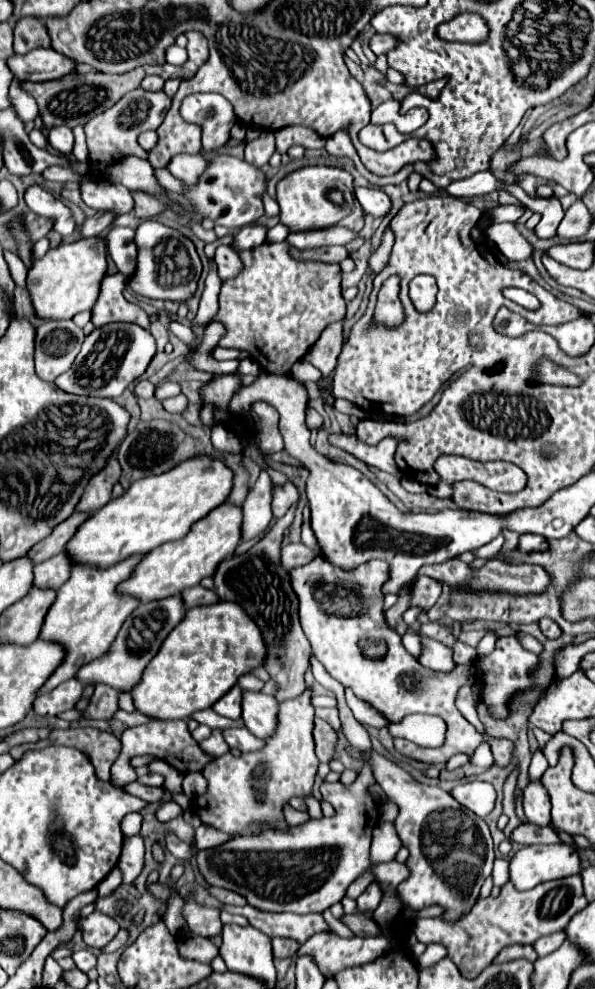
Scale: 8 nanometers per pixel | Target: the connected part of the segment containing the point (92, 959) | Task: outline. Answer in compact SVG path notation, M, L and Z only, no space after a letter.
M90 949L76 951L76 953L72 955L72 959L74 959L76 967L78 967L80 971L84 971L84 973L88 973L92 967L96 967L96 955L94 955Z

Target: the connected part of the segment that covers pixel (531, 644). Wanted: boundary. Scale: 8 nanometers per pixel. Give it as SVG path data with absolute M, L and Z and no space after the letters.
M518 633L518 639L520 639L520 643L522 643L528 651L532 651L532 653L536 653L536 655L542 653L542 643L540 643L538 639L534 639L534 637L526 635L526 633Z

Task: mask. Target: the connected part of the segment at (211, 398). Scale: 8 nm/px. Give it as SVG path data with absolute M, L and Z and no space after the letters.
M236 374L214 377L208 385L202 387L202 399L204 407L200 413L200 419L206 425L216 425L212 417L212 405L218 405L222 409L228 409L228 401L231 401L233 395L239 390L241 381Z

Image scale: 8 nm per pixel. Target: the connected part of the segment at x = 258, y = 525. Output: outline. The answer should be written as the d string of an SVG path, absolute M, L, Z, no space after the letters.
M262 470L258 481L254 483L254 487L248 491L246 501L242 505L244 509L244 525L242 525L242 533L248 535L248 539L252 535L258 535L260 531L264 531L268 527L268 523L272 521L272 509L270 509L270 501L272 501L272 479L270 475Z

